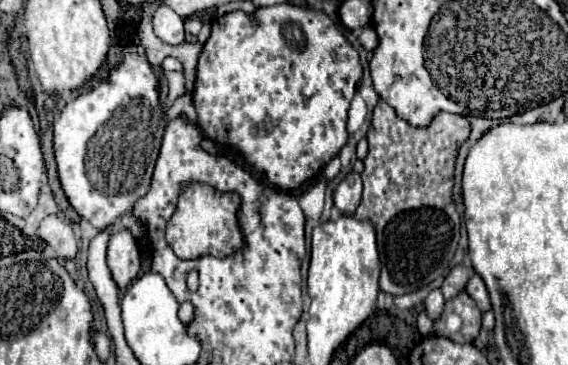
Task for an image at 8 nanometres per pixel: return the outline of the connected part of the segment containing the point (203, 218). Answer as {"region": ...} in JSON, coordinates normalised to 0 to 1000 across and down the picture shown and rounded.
{"region":[[[320,501],[310,578],[292,616],[292,660],[317,710],[342,710],[352,699],[401,704],[430,677],[419,573],[419,529],[391,529],[366,501]]]}

